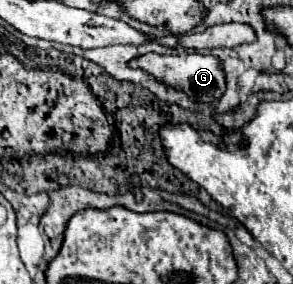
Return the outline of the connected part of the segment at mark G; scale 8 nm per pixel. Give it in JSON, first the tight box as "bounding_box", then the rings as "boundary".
{"bounding_box":[128,52,226,104],"boundary":[[[148,52],[142,56],[136,56],[128,62],[128,68],[140,68],[146,74],[154,76],[158,82],[162,82],[168,88],[174,88],[176,92],[186,92],[190,102],[204,102],[210,104],[212,100],[220,100],[226,92],[226,72],[220,62],[220,58],[212,54],[200,54],[200,52],[188,52],[188,54],[156,54]]]}

